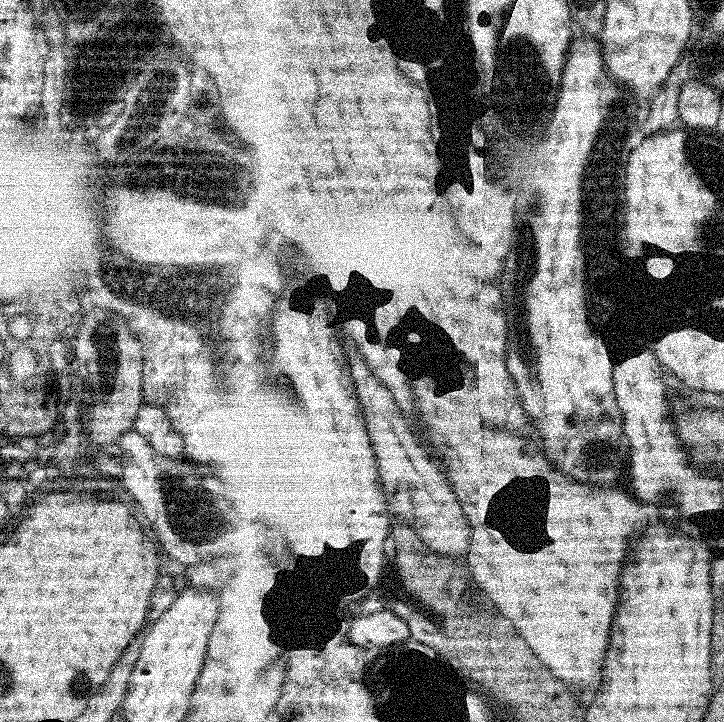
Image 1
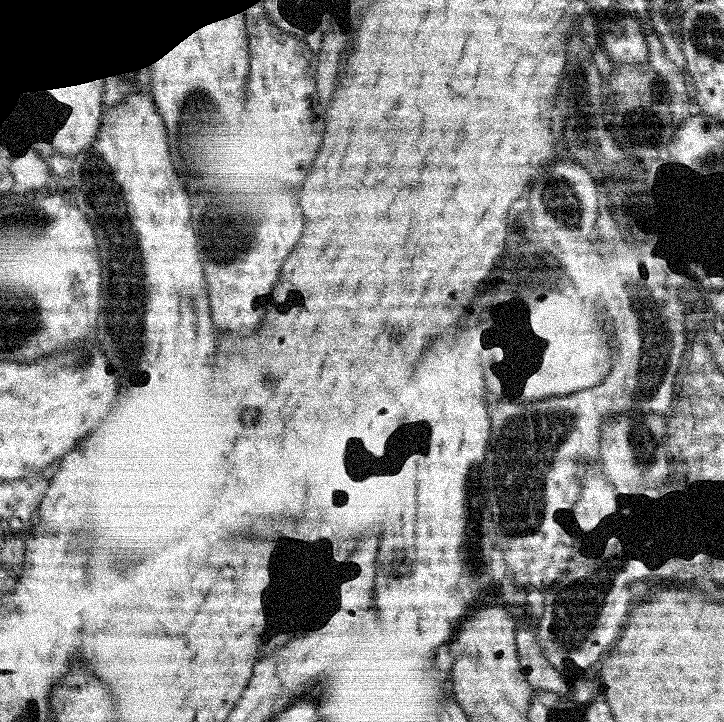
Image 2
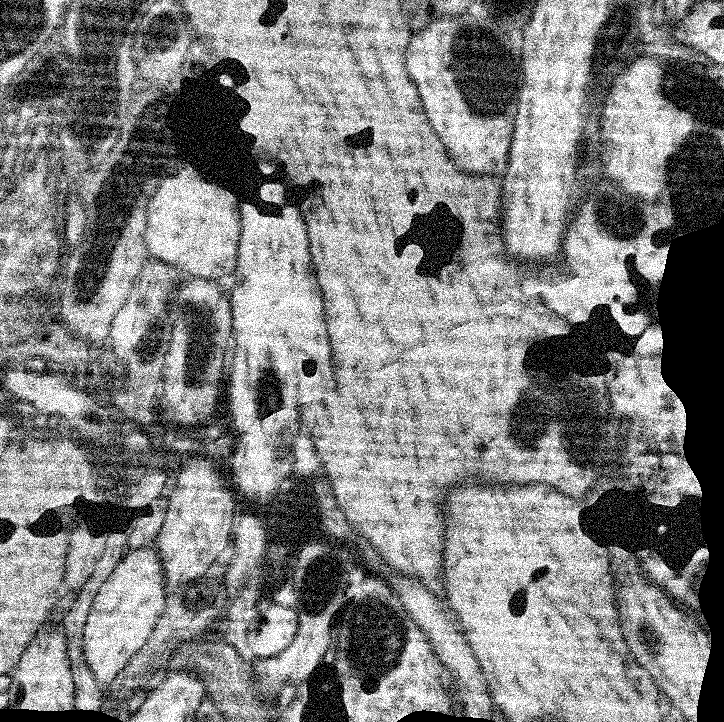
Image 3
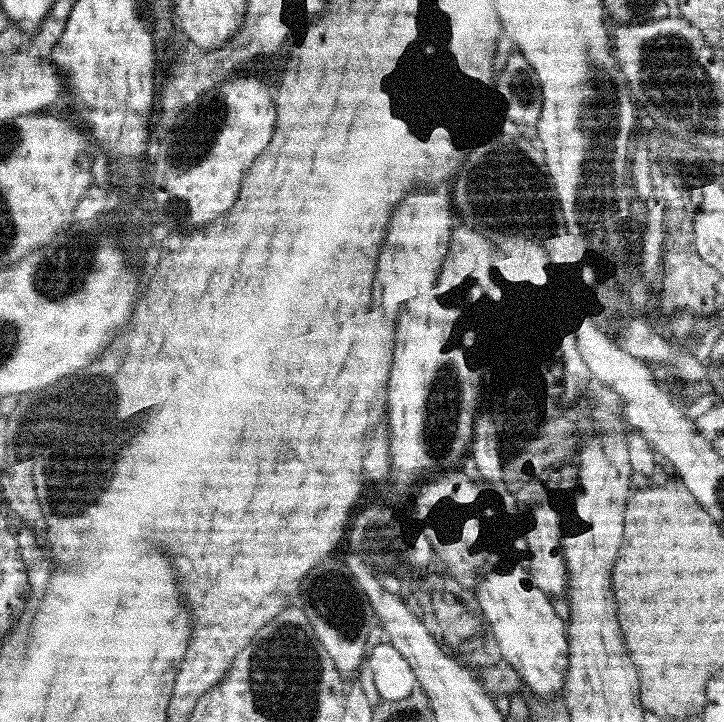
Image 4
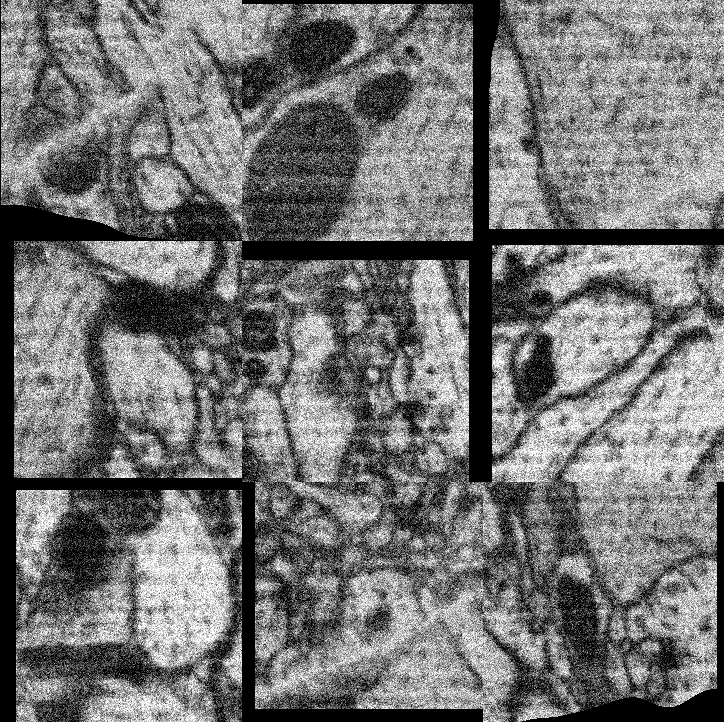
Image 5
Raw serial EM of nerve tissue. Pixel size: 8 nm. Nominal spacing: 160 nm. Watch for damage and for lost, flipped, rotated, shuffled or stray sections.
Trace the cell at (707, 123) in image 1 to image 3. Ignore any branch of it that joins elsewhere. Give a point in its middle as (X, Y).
(678, 2)

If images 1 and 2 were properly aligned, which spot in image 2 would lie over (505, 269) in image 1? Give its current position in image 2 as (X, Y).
(216, 348)

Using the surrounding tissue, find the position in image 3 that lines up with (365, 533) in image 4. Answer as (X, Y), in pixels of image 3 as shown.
(300, 502)

